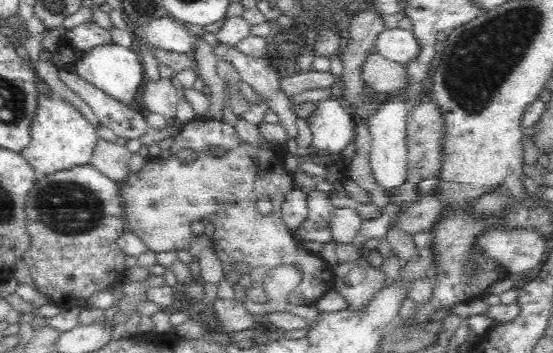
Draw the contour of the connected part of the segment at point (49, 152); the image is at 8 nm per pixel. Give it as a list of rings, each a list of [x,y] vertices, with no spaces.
[[[39,93],[39,106],[31,122],[31,141],[20,153],[38,176],[44,176],[89,163],[98,140],[96,128],[75,106],[71,106],[63,98],[53,98],[51,93]]]

